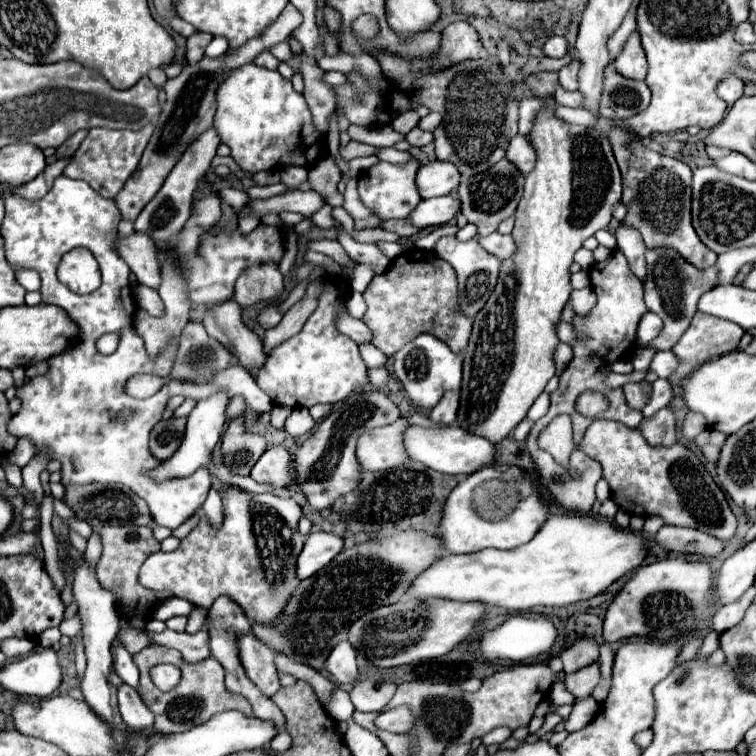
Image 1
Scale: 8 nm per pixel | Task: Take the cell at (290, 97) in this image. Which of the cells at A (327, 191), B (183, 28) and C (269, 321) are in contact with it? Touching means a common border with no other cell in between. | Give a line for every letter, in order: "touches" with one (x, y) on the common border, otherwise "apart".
A: touches (317, 161)
B: apart
C: apart

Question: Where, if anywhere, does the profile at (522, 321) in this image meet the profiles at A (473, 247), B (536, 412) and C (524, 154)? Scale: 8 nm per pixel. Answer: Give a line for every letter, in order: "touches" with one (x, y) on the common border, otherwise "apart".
A: touches (492, 292)
B: touches (533, 403)
C: touches (535, 154)

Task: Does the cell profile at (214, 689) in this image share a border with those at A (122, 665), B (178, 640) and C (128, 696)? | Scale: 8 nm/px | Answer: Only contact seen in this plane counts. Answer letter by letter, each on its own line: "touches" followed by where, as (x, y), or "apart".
A: touches (138, 670)
B: touches (181, 654)
C: touches (147, 708)

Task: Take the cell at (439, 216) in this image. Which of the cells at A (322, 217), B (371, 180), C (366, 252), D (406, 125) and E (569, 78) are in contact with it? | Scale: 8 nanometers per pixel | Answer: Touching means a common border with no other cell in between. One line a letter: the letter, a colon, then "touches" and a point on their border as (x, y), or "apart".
A: apart
B: touches (413, 209)
C: apart
D: apart
E: apart

